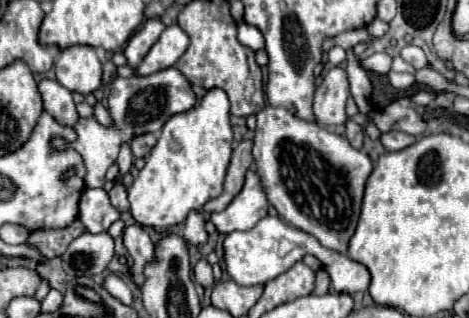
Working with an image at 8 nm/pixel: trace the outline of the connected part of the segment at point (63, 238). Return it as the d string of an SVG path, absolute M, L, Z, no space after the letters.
M74 220L74 224L68 224L66 228L32 232L28 242L36 244L44 256L54 258L54 256L62 256L66 252L66 248L70 246L70 242L74 238L78 238L82 232L86 232L84 224L80 220Z

